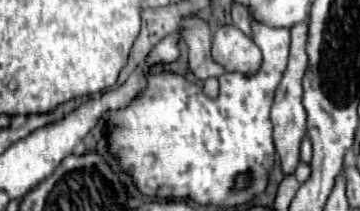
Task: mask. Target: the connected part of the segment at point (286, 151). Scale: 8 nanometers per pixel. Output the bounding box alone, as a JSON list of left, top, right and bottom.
[272,19,308,173]

